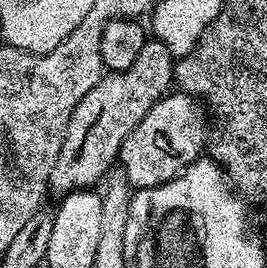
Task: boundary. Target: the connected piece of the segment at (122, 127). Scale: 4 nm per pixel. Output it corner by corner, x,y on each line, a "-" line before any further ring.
155,39
145,40
142,55
138,55
138,59
134,59
134,63
121,73
105,72
97,85
82,95
82,103
78,103
78,107
74,107
74,115
70,115
70,123
62,139
62,151
58,151
58,163
54,163
54,171
50,171
49,190
63,195
99,186
108,170
117,164
126,135
130,135
130,131
142,123
146,111
150,111
150,107
169,92
173,81
172,53

